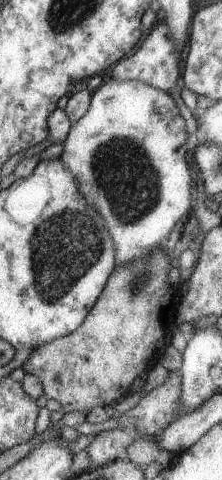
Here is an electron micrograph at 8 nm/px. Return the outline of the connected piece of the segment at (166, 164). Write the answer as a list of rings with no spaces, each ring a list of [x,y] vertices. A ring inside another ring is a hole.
[[[111,76],[105,77],[95,91],[86,114],[73,122],[59,158],[76,178],[88,206],[96,208],[104,218],[117,251],[117,266],[124,266],[165,244],[178,220],[192,210],[192,174],[186,162],[186,132],[180,110],[166,91],[148,86],[146,82],[118,80]]]

